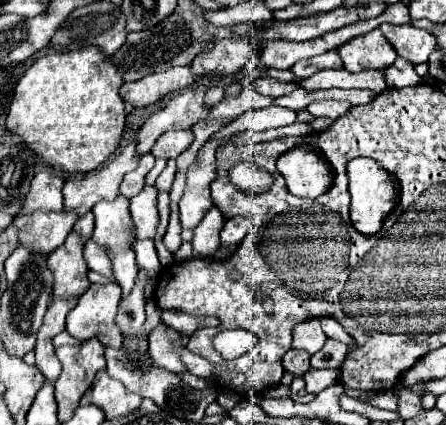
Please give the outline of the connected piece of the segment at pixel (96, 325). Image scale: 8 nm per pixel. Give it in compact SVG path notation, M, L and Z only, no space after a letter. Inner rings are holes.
M109 281L105 285L93 283L89 287L89 291L85 291L85 295L81 295L77 305L69 311L69 315L67 315L67 331L73 337L77 337L79 341L87 341L91 337L97 337L105 347L119 349L121 341L123 341L123 335L121 335L119 327L115 325L119 299L121 299L121 287L115 281Z

